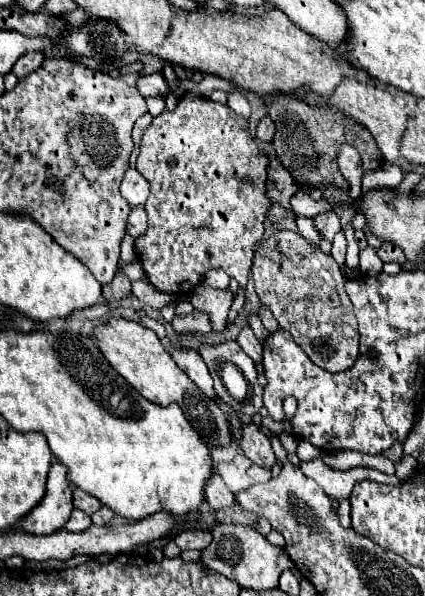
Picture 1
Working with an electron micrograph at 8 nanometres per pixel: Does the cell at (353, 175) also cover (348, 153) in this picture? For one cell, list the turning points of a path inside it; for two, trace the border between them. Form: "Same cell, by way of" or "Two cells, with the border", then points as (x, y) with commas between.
Same cell, by way of (347, 163)

